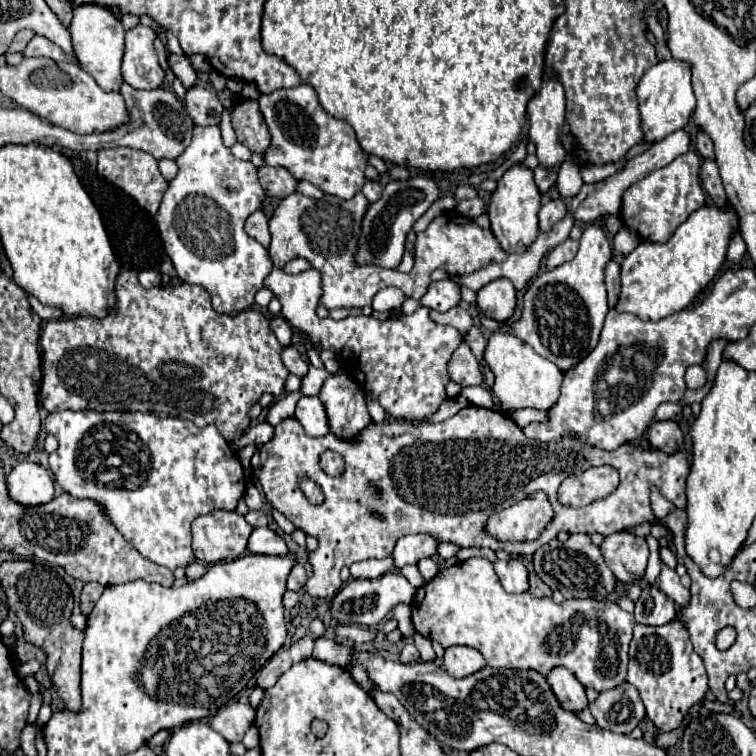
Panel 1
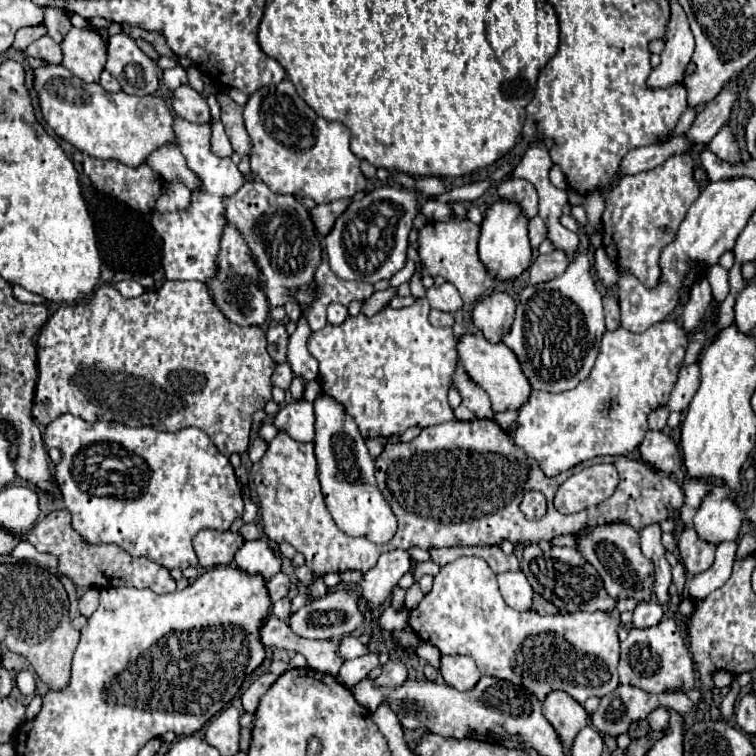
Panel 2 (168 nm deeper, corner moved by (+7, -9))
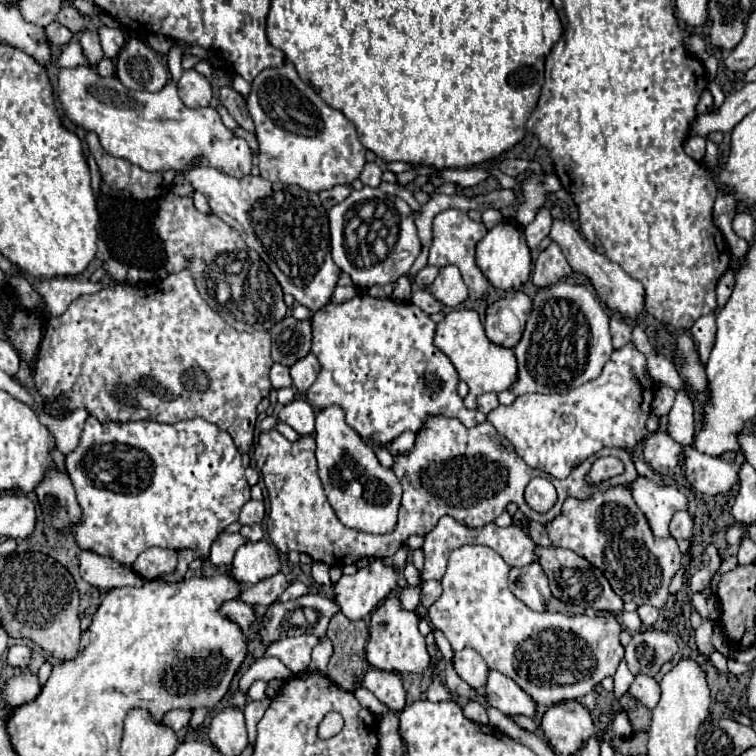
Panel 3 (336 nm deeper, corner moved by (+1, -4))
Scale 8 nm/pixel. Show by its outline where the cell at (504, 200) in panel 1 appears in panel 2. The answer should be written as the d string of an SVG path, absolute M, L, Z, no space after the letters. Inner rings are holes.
M497 201L489 207L483 223L481 223L481 237L479 237L479 261L501 281L513 281L519 277L531 263L531 247L527 235L527 217L521 213L519 205L511 201Z

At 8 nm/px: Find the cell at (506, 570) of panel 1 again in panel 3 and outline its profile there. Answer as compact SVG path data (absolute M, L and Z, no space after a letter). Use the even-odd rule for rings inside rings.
M531 562L523 568L511 568L509 572L511 592L531 610L543 612L551 592L547 588L547 576L537 562Z

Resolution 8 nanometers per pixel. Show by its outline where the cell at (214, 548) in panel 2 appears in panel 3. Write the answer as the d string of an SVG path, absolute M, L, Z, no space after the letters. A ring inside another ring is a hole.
M221 532L213 544L211 544L211 562L215 566L229 566L233 562L233 556L237 552L239 546L243 546L247 540L237 532L237 534L227 534L227 532Z

